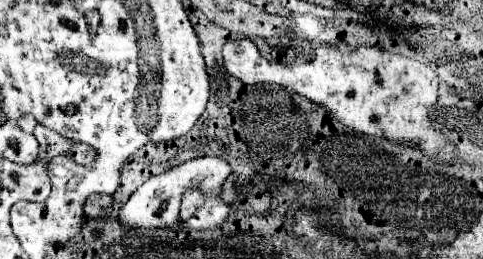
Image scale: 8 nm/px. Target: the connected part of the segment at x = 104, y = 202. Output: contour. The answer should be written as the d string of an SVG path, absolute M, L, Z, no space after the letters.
M91 194L87 198L87 204L85 204L85 212L89 218L95 218L95 216L101 216L109 210L111 206L111 198L107 194Z

